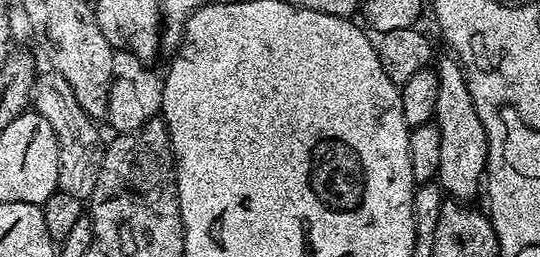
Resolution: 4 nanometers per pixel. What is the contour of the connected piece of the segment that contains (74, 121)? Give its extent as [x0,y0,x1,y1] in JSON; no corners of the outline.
[32,69,104,200]

